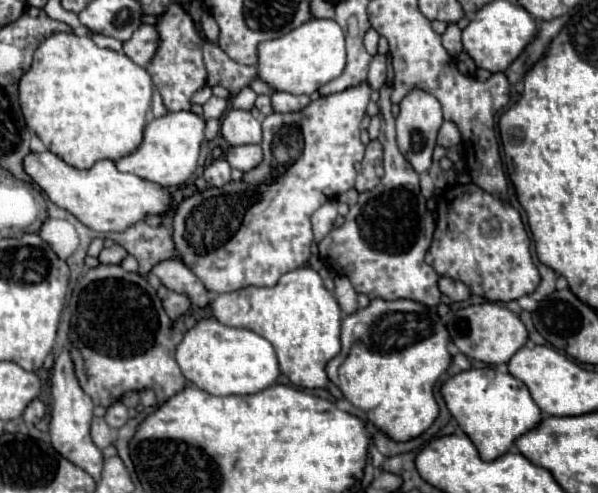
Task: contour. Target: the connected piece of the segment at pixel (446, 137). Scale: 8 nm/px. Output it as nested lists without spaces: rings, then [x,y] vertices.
[[[444,122],[438,132],[438,146],[452,148],[452,146],[458,146],[460,142],[462,142],[462,138],[460,138],[460,132],[456,130],[456,126],[452,122]]]

